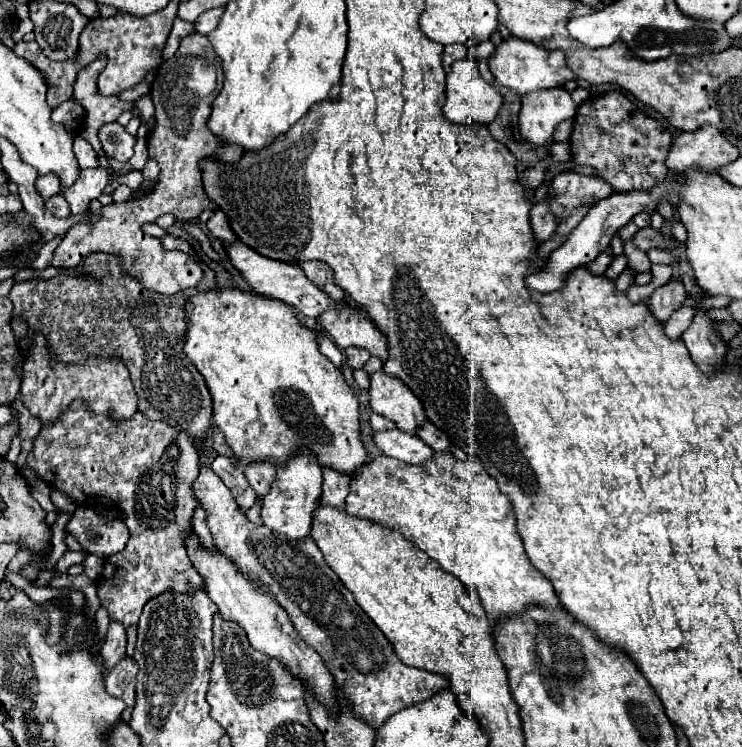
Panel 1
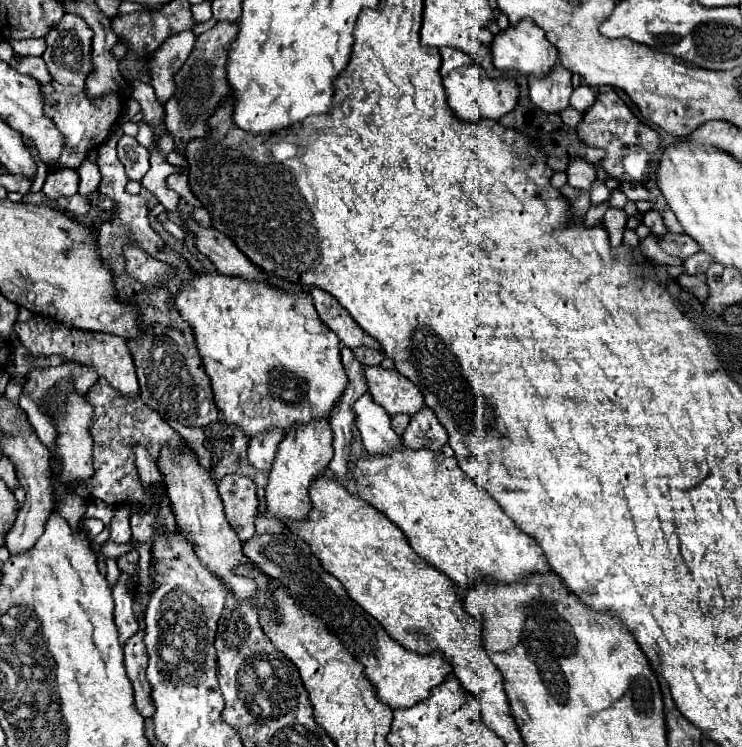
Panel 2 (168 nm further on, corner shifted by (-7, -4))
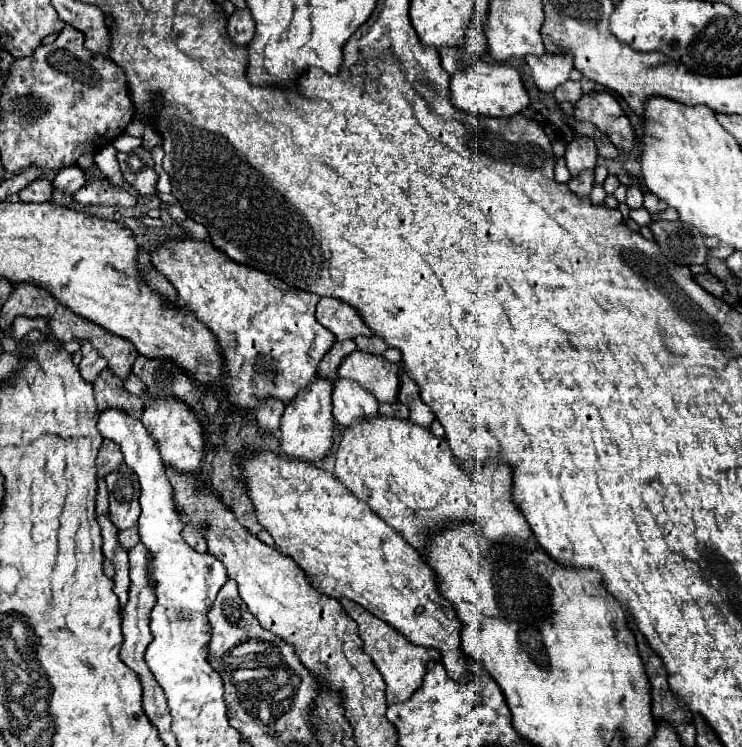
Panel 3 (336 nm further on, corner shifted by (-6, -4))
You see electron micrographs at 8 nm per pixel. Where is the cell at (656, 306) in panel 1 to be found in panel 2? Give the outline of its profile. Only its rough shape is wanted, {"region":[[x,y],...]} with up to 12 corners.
{"region":[[682,274],[678,282],[698,300],[708,298],[704,274]]}

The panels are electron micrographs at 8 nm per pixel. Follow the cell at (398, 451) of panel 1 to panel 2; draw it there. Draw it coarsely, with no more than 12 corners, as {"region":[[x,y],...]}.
{"region":[[362,394],[352,412],[368,452],[386,454],[402,444],[390,416]]}

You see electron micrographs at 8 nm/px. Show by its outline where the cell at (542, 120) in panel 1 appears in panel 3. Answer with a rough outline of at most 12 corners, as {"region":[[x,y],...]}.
{"region":[[527,56],[543,94],[569,80],[571,56]]}

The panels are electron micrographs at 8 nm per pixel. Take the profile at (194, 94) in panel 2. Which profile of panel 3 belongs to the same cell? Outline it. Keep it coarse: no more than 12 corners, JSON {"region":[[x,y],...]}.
{"region":[[247,8],[227,18],[227,32],[235,46],[247,46],[255,22]]}

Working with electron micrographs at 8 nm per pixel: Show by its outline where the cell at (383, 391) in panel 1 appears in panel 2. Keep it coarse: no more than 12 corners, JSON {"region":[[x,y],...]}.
{"region":[[366,366],[370,396],[390,416],[424,406],[400,372]]}

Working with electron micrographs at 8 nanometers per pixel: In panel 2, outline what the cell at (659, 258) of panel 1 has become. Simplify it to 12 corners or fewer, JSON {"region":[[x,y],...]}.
{"region":[[706,252],[684,260],[688,274],[702,274],[714,260]]}

